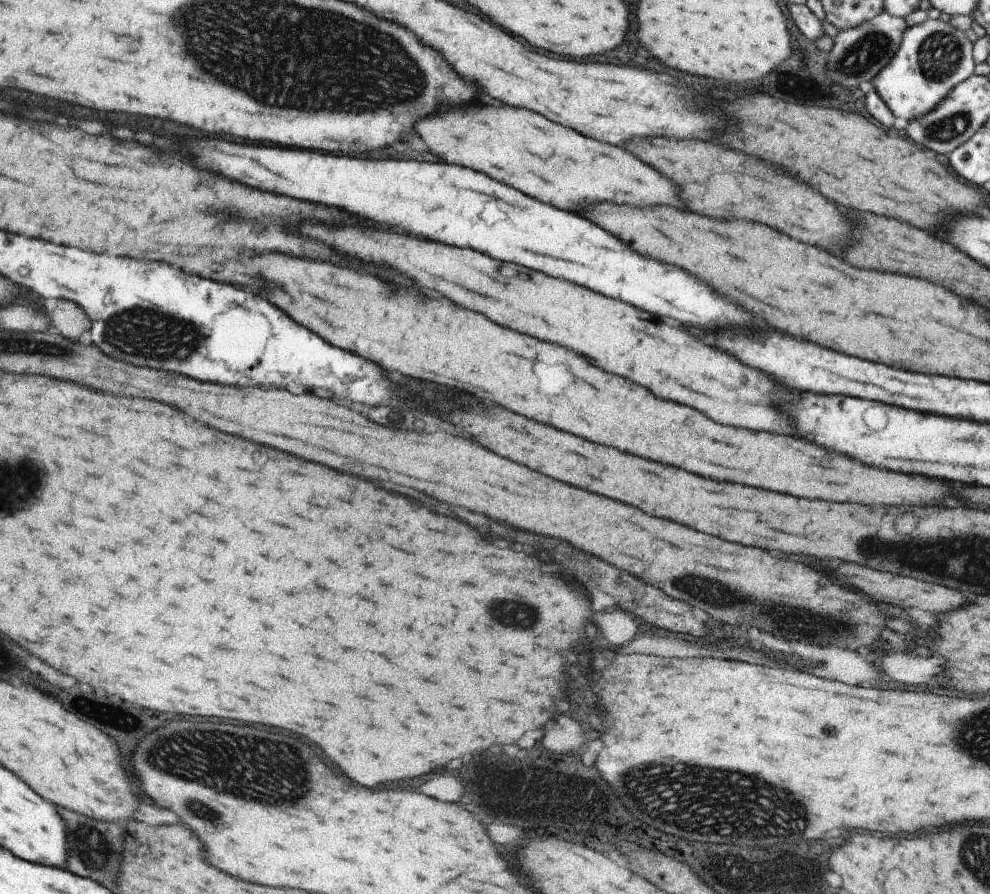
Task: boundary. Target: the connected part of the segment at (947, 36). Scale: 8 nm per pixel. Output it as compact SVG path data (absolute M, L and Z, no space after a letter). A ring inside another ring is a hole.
M926 19L916 25L903 29L899 46L889 62L870 80L876 95L893 113L895 118L911 120L931 110L958 82L973 75L972 44L965 38L963 31L957 30L939 19Z

